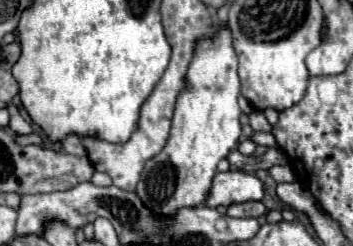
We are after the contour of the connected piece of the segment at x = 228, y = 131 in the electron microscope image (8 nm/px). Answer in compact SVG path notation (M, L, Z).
M221 27L215 29L213 39L201 39L197 43L193 61L187 71L187 87L177 97L177 107L171 123L171 135L167 145L159 155L149 159L145 163L145 169L141 173L141 181L135 189L143 205L155 213L155 217L175 217L175 213L183 207L199 207L205 205L207 195L211 191L213 177L217 173L217 163L227 157L231 149L235 149L239 135L241 135L241 109L237 105L239 97L239 75L237 75L237 55L233 51L233 41L229 29Z

